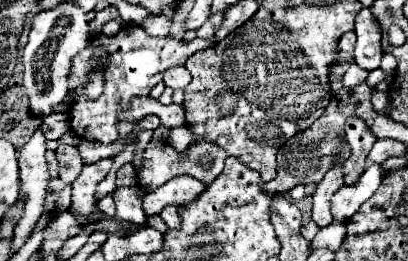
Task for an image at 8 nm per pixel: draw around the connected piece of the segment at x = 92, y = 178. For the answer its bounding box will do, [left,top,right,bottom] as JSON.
[69,158,113,220]

